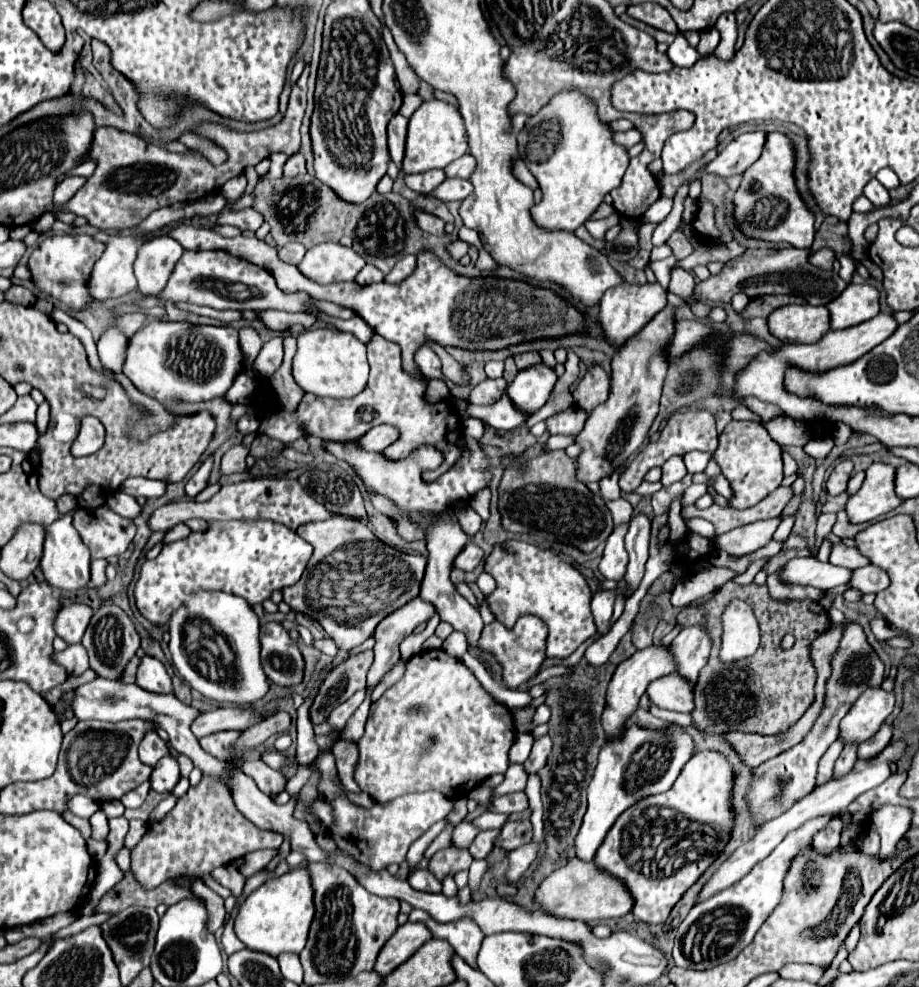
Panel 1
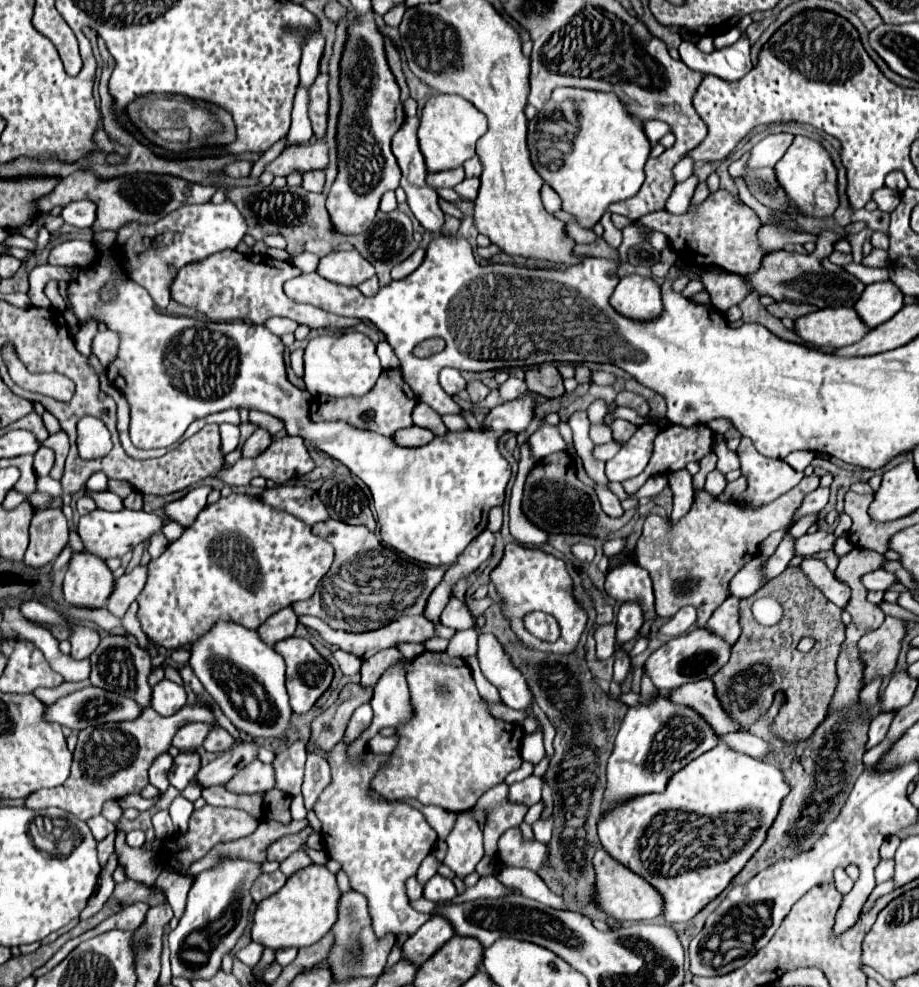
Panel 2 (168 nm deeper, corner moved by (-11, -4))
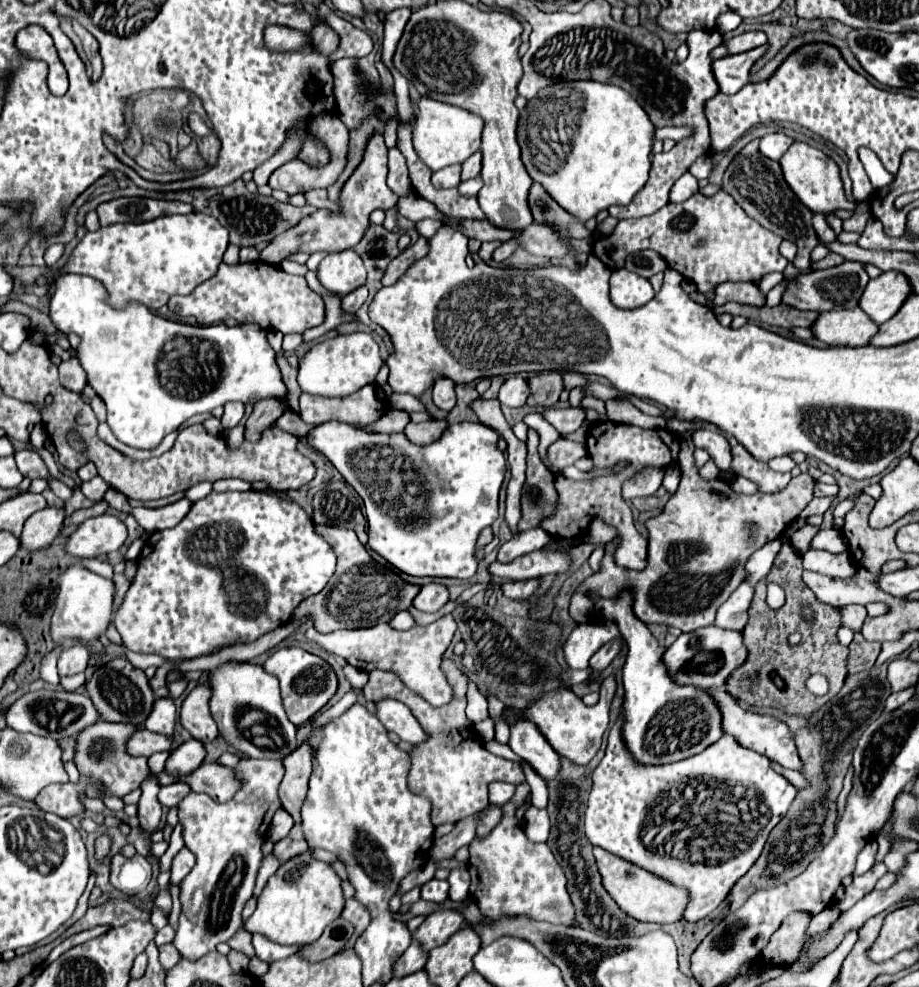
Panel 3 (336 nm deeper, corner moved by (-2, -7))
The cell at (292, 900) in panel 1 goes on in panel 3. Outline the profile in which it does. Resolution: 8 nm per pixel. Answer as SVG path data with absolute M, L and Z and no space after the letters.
M304 851L282 863L280 869L268 879L262 895L258 897L258 907L244 923L244 929L260 933L280 945L314 943L322 935L324 927L340 917L344 903L342 879L332 865L314 859L310 851Z

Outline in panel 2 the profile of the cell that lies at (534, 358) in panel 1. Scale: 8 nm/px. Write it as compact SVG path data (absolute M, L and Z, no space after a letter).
M541 364L541 366L527 368L525 382L531 392L535 392L543 398L557 398L557 396L565 394L563 378L557 372L555 364Z

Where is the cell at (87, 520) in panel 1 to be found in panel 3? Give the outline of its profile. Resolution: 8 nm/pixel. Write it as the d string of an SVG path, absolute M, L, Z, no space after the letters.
M98 515L80 523L64 543L64 551L74 557L102 557L118 551L126 539L126 527L112 515Z

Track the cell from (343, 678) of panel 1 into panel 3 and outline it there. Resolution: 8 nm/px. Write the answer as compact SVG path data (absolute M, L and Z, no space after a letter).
M298 747L292 755L284 759L284 779L280 783L280 803L292 815L296 823L300 823L300 807L304 803L308 791L308 777L312 771L312 755L308 747Z

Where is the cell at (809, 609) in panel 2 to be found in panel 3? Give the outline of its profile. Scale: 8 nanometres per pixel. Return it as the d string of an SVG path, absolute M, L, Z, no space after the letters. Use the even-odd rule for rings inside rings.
M788 541L782 545L780 553L776 555L770 573L756 585L756 595L750 607L750 619L742 631L744 643L748 647L748 659L728 677L726 687L732 697L744 699L752 705L778 707L784 713L792 713L792 715L812 715L812 711L818 711L824 703L828 703L828 699L832 699L842 689L844 679L848 675L846 671L848 649L842 647L836 637L836 631L840 627L840 611L816 599L816 595L802 581L800 563L802 563L800 553L792 549L792 543ZM770 581L778 583L786 591L786 605L778 611L772 611L766 605L766 585ZM804 605L814 609L816 613L814 623L806 623L800 617L800 609ZM794 631L802 635L802 641L796 647L788 643L788 635ZM774 673L784 681L784 689L778 689L774 685L774 679L772 679ZM812 673L822 673L828 679L830 689L826 695L818 697L806 689L806 679Z

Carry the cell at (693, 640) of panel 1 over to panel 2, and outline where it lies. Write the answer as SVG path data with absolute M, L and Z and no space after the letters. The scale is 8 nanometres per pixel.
M727 598L709 618L705 628L719 638L723 638L729 646L735 644L735 640L741 634L739 626L739 598Z

